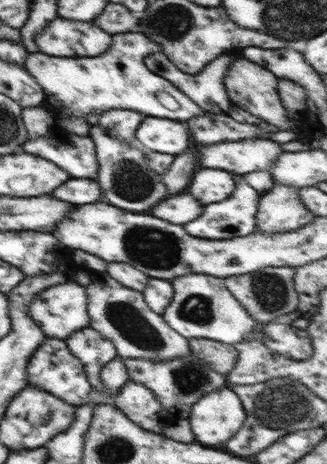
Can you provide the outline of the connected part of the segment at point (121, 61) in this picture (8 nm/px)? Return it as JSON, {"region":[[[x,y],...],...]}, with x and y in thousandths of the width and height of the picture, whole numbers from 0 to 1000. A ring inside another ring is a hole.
{"region":[[[388,69],[346,78],[333,108],[315,121],[272,125],[174,125],[138,116],[86,114],[70,142],[135,194],[138,216],[128,228],[177,233],[193,250],[235,250],[266,259],[269,246],[315,246],[346,233],[410,237],[443,250],[474,254],[517,254],[517,259],[578,259],[590,250],[615,250],[621,237],[602,233],[560,198],[547,198],[517,172],[468,159],[450,151],[437,125],[492,101],[462,91],[440,73]],[[517,203],[523,211],[511,211]],[[505,211],[517,228],[505,228]]]}

